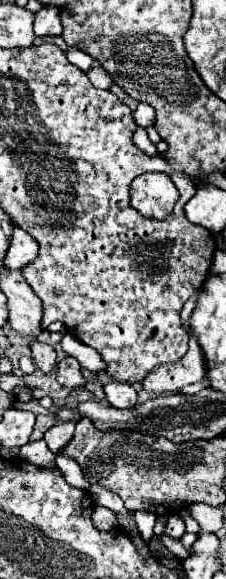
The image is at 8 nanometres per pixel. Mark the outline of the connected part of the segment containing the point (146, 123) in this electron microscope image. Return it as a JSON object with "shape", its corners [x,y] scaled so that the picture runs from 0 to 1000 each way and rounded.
{"shape":[[[624,176],[619,181],[588,192],[588,204],[611,218],[650,221],[681,214],[686,192],[681,187],[642,176]]]}

